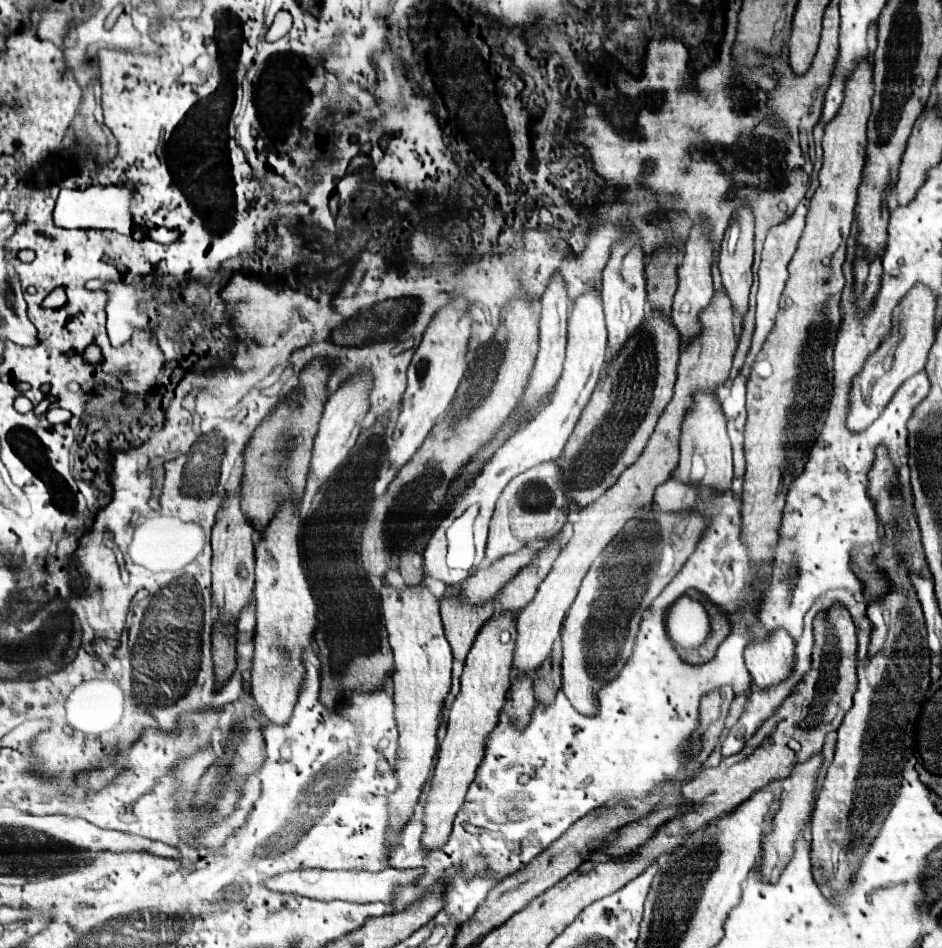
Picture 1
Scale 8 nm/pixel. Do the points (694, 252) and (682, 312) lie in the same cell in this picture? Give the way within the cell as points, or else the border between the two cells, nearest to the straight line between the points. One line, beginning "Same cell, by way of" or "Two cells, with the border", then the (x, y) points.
Same cell, by way of (701, 283), (690, 318)

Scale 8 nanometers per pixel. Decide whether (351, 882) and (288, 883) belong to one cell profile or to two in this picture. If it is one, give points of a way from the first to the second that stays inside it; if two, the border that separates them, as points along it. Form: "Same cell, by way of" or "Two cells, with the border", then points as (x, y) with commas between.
Same cell, by way of (317, 887)

